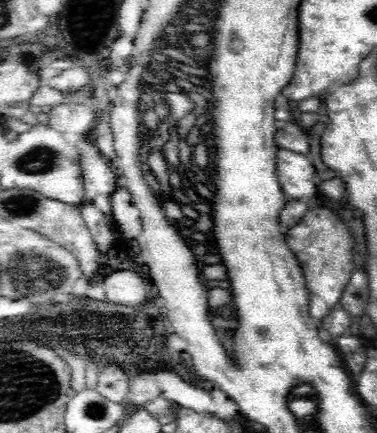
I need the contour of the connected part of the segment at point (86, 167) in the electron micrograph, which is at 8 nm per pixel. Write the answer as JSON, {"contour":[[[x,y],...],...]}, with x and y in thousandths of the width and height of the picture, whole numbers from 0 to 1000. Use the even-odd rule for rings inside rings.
{"contour":[[[236,326],[207,330],[204,344],[215,356],[225,460],[247,464],[268,448],[294,455],[310,441],[308,432],[318,432],[324,423],[308,418],[313,409],[297,400],[302,388],[286,381],[292,374],[263,358],[265,349],[255,339],[247,342]]]}

